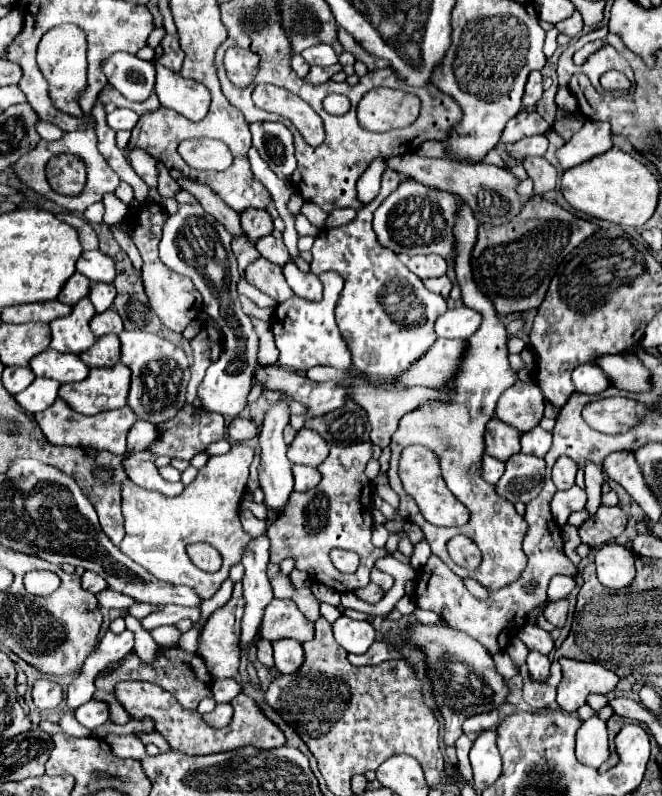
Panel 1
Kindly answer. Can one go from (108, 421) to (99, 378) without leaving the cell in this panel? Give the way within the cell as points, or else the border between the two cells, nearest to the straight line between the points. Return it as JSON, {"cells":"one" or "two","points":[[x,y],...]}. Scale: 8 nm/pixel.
{"cells":"two","points":[[59,396],[75,412],[87,416],[127,406]]}

